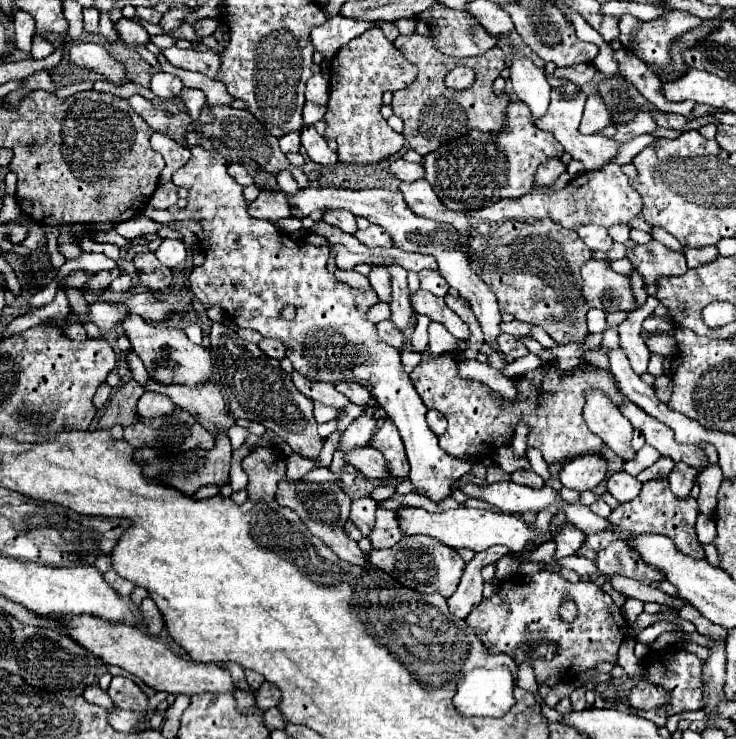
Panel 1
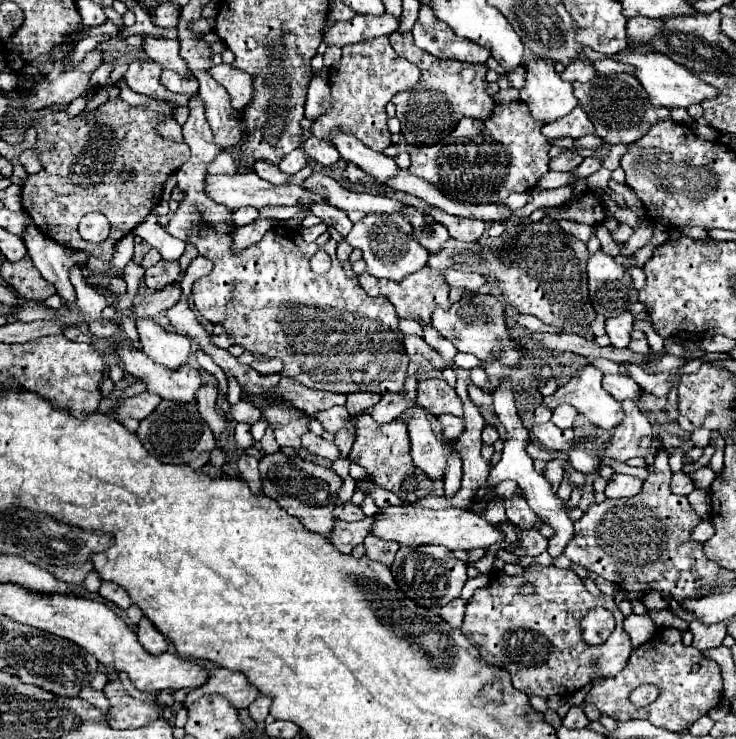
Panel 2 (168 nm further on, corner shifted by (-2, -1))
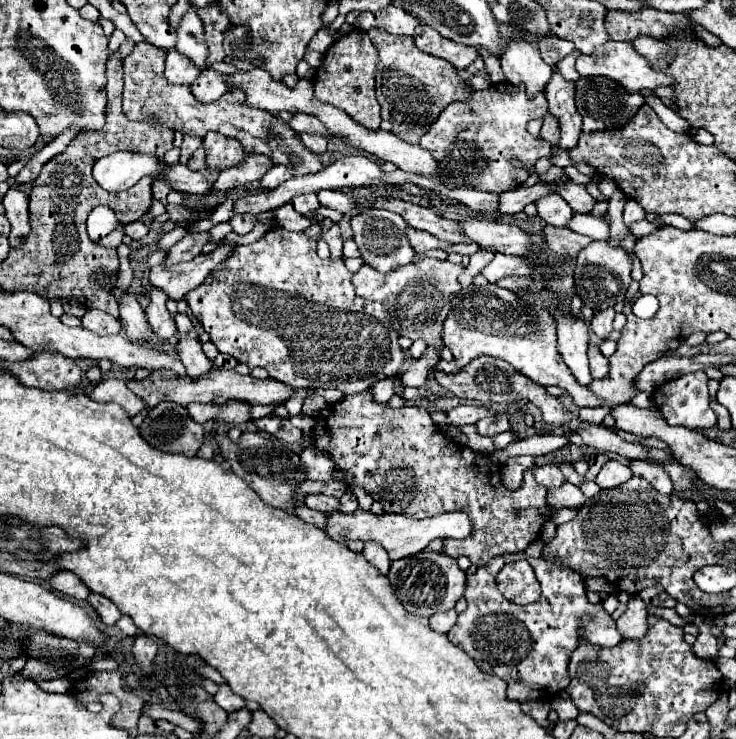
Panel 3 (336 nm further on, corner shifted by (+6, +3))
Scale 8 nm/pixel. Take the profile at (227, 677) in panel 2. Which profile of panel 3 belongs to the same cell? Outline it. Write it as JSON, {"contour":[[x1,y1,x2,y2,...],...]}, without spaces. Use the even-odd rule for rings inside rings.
{"contour":[[219,684,219,690,217,690,217,694,213,696,213,700,215,700,225,712,235,712,235,710,239,710,239,708,245,706,245,700,243,700,241,696,233,694,227,684]]}

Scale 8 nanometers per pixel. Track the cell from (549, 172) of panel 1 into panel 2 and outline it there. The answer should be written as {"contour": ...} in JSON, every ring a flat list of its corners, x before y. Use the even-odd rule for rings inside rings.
{"contour":[[569,148,567,152,561,152,557,158,549,162,549,170,569,172,571,168,577,168,581,162,583,162,583,156,577,152,577,148]]}

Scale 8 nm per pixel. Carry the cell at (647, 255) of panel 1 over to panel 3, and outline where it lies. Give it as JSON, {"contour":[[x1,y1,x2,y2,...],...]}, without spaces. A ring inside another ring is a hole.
{"contour":[[627,200,623,220,625,220,625,226,627,226,627,228,631,228,635,222,645,220,645,210,643,210,635,200]]}

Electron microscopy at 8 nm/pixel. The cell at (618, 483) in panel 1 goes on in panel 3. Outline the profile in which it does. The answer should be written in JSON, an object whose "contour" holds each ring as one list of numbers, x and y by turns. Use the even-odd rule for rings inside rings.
{"contour":[[611,460,611,462,607,462,607,464,599,470,595,482,597,482,599,488,613,488,613,486,625,484,631,476,633,476,633,472,631,472,629,466,621,464,621,462,617,462,617,460]]}

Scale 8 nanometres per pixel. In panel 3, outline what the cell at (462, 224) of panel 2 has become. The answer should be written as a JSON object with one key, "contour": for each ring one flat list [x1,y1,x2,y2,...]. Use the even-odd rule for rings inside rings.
{"contour":[[461,220,459,226,469,240,477,242,483,248,515,256,523,256,527,252,529,240,519,226,487,220]]}

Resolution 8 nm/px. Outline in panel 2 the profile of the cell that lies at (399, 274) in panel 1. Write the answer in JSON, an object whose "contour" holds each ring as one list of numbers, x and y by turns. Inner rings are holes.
{"contour":[[367,214,363,220,353,224,353,230,345,238,353,248,363,250,363,260,367,262,367,270,373,276,403,280,403,276,421,270,427,264,429,252,413,238,411,224,399,214]]}

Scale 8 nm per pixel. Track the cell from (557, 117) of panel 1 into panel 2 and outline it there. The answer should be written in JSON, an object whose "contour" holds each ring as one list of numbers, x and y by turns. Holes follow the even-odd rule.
{"contour":[[541,58,529,60,525,64,525,84,519,94,529,106,531,116,541,122,563,118,577,106,573,98,573,86,561,80,553,64]]}

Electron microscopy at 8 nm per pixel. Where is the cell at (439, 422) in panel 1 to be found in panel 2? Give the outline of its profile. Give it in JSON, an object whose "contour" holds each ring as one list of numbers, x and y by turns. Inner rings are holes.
{"contour":[[445,414,445,416,439,416,439,422,443,426,443,434,451,440,457,440,459,434,465,430,465,422,457,416,451,416,451,414]]}

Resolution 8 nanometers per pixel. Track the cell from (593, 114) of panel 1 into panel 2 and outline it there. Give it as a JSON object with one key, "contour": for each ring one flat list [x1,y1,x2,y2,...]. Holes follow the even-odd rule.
{"contour":[[575,108,567,116,555,120,551,124,545,124,541,128,541,134,545,138,565,138,565,136,581,138,581,136,587,136,587,134,593,134,593,124,587,118,587,114,583,112,583,108]]}

